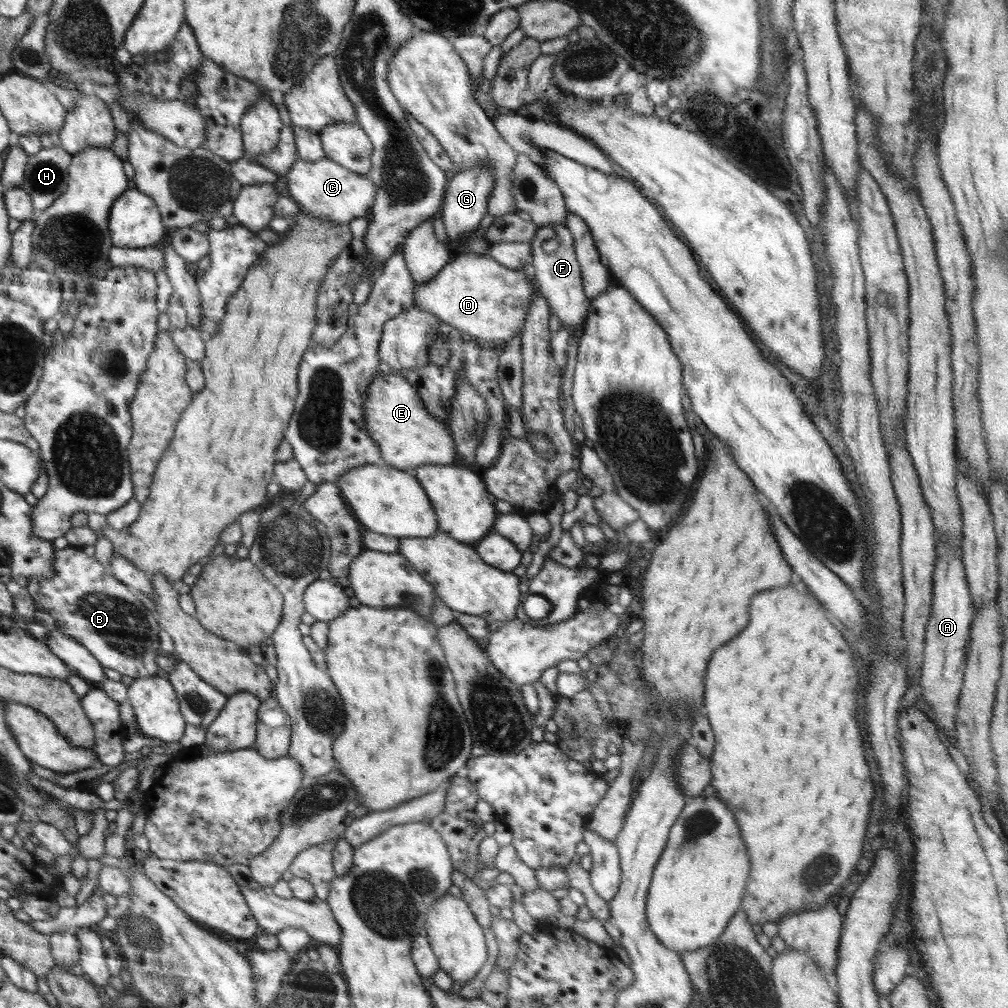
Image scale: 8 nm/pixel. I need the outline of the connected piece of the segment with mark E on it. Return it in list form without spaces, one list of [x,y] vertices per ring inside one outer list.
[[[379,371],[374,375],[367,388],[362,420],[378,445],[383,463],[405,471],[410,476],[414,476],[415,468],[425,464],[452,464],[456,462],[457,448],[451,431],[444,426],[444,422],[438,422],[434,415],[430,414],[419,392],[397,372],[384,374]]]

